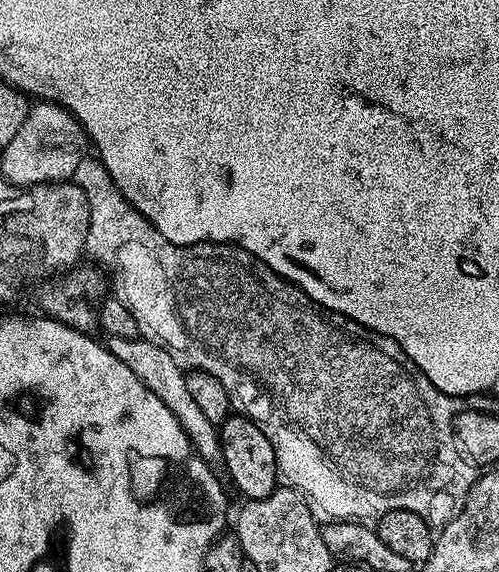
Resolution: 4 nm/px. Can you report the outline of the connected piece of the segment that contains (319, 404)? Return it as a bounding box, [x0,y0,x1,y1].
[73,156,477,528]

